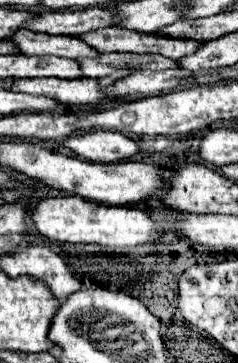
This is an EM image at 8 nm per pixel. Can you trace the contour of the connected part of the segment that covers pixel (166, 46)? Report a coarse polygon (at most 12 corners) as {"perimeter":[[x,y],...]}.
{"perimeter":[[110,26],[80,34],[100,52],[162,54],[174,60],[200,48],[156,32]]}

